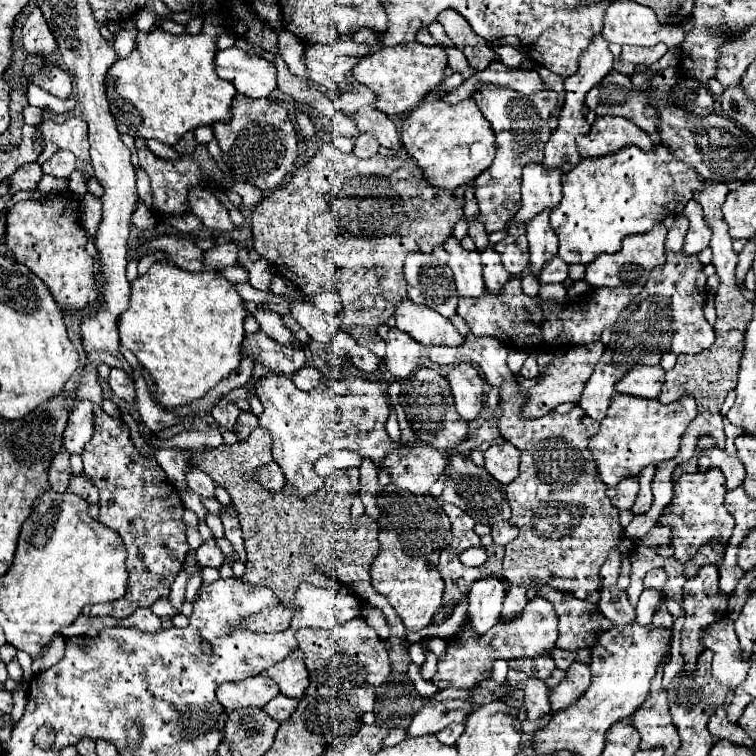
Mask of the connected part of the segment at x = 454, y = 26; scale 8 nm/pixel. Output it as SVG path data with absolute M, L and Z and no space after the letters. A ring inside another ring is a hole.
M445 9L445 11L439 13L437 21L443 25L445 33L455 43L455 47L465 53L465 57L467 57L467 61L473 69L483 71L485 67L489 67L489 63L493 63L495 53L491 51L489 43L485 39L481 39L469 27L467 19L461 17L461 13L457 13L453 9Z

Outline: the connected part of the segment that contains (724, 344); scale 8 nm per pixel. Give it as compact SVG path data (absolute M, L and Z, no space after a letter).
M719 183L719 185L707 185L701 193L695 195L695 201L701 203L701 207L705 211L705 221L709 223L709 229L713 231L713 237L711 237L713 261L711 261L711 265L717 269L717 275L721 279L719 291L715 295L715 305L717 305L715 343L713 343L713 347L709 347L707 351L701 351L697 355L677 355L677 363L675 363L675 367L671 371L667 371L665 387L663 387L663 391L659 395L659 401L661 403L671 403L671 401L677 401L677 399L681 399L685 395L693 395L695 401L697 401L699 413L693 419L693 423L687 427L685 437L681 441L679 453L673 459L657 465L655 477L651 481L653 505L651 505L651 509L647 513L635 515L635 519L625 527L625 535L629 539L641 539L643 535L647 535L651 531L651 527L657 525L663 507L673 497L673 489L667 487L667 475L677 465L681 465L683 461L687 461L695 453L695 445L697 445L697 441L703 435L709 435L715 441L717 447L721 447L721 449L725 447L725 431L723 431L723 423L721 423L721 405L723 405L723 399L727 397L727 393L737 387L737 373L739 373L739 365L741 365L741 351L745 351L745 327L749 325L749 319L753 317L753 307L755 307L753 301L747 301L741 295L741 291L739 291L739 287L735 283L737 253L733 253L733 247L731 247L731 241L733 239L731 239L731 235L729 235L729 231L725 227L723 215L721 215L721 205L723 205L727 193L729 193L727 185Z

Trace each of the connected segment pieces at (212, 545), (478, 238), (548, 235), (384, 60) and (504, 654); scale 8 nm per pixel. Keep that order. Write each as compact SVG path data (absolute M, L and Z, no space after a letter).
M215 539L203 543L199 549L197 549L197 561L201 567L221 567L225 557L219 549L219 545L215 543Z
M475 215L473 221L469 223L469 235L473 237L473 241L475 241L475 245L477 245L477 251L485 249L485 245L489 243L489 233L485 231L485 227L481 227L479 215Z
M541 211L537 219L531 219L527 223L527 241L529 241L529 253L531 253L531 267L533 273L539 275L543 263L547 263L555 253L557 253L557 235L549 225L549 213L551 211Z
M419 41L391 47L363 57L353 69L353 79L367 85L377 95L375 109L387 115L399 115L417 107L417 103L443 81L447 67L447 51L443 45L423 45Z
M537 595L527 601L521 615L503 621L499 619L493 629L489 629L485 635L477 635L473 627L469 627L469 617L465 617L465 623L461 629L447 639L445 657L437 663L437 673L433 677L433 685L439 689L445 687L473 687L485 679L485 675L491 673L491 667L497 659L519 659L519 657L535 657L539 653L551 651L557 641L557 613L553 611L553 603L545 597Z

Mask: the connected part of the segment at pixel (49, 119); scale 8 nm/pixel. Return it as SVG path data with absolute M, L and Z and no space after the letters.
M43 109L41 123L37 125L35 149L43 151L45 143L55 143L59 149L69 149L75 153L77 159L89 159L89 143L87 143L87 127L83 119L69 115L65 123L57 123L53 109Z

